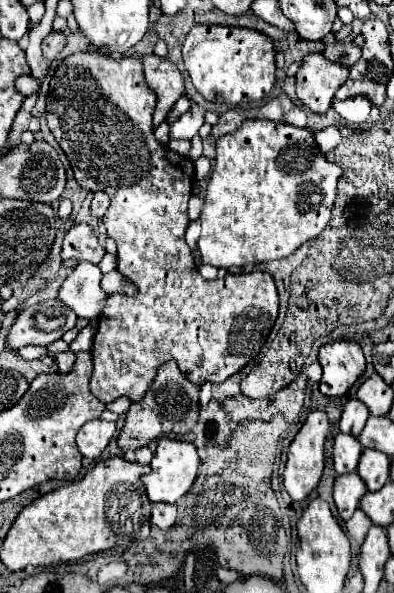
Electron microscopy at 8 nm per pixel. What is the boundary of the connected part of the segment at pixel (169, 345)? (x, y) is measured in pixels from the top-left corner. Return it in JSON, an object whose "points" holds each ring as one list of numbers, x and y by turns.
{"points":[[79,52,73,56,63,58,57,68,55,74,51,78,51,88,49,88,49,96,47,96,47,110,45,110,45,118,47,118,47,126,51,130,51,134,55,136,55,140,59,142,61,150,65,152,65,156,71,162,71,168,75,172,75,180,79,182,81,188,89,190,89,192,105,192,111,198,111,206,107,210,107,214,103,216,107,234,117,242,117,270,129,278,139,292,133,298,127,298,123,294,111,294,107,298,107,304,99,316,99,324,97,324,97,334,95,334,95,344,93,344,93,376,91,376,91,392,93,396,97,396,99,400,103,400,105,404,109,404,111,400,119,398,119,396,129,396,133,402,141,400,143,394,147,392,149,384,155,378,155,372,161,364,165,364,167,360,177,360,177,366,181,370,181,374,191,380,193,384,203,384,203,382,223,382,229,376,237,374,251,358,255,358,265,342,265,336,269,336,275,320,277,320,277,308,279,308,279,300,277,300,277,288,275,288,275,280,269,272,251,272,251,274,225,274,223,278,217,280,205,280,191,256,191,250,185,242,185,230,189,224,189,216,187,216,187,202,193,194,193,186,195,186,195,164,191,158,181,156,169,148,165,148,161,142,155,140,153,136,153,112,155,112,155,94,153,90,147,86,145,78,143,78,143,64,137,58,113,58,113,56,103,56,99,52]]}

